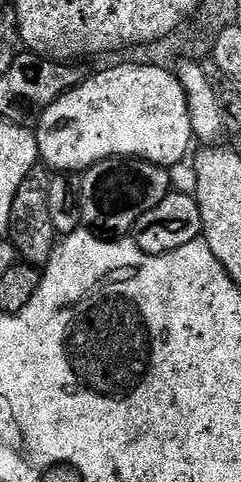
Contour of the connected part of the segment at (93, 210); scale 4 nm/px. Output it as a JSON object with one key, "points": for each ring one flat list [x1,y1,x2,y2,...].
{"points":[[119,157,92,164,80,175,82,223,106,237,129,232,148,209,156,209,164,197,172,194,170,175,167,168,149,163,147,159]]}

